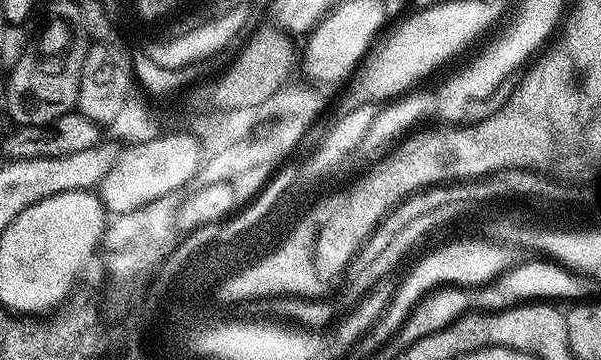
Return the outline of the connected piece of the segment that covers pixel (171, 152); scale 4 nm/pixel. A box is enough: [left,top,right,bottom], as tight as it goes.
[97,130,195,214]

